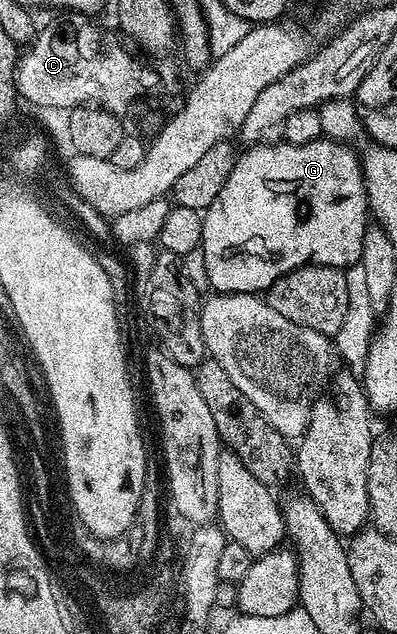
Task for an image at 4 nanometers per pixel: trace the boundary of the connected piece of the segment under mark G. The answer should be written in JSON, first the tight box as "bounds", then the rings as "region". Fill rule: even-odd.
{"bounds":[201,138,371,293],"region":[[[318,138],[306,144],[290,144],[288,142],[274,142],[272,144],[255,144],[246,147],[245,153],[238,155],[233,162],[233,169],[223,185],[218,198],[211,202],[209,208],[203,212],[201,225],[201,246],[204,261],[207,266],[207,278],[209,287],[214,293],[222,292],[252,292],[264,293],[279,277],[293,272],[296,268],[302,268],[305,264],[322,264],[345,270],[350,265],[358,263],[363,250],[363,238],[367,225],[371,220],[369,210],[369,196],[365,193],[365,179],[361,173],[361,157],[355,151],[352,152],[348,143],[328,138]]]}

